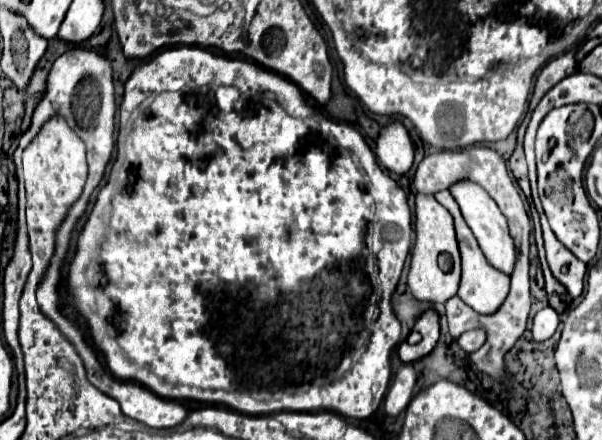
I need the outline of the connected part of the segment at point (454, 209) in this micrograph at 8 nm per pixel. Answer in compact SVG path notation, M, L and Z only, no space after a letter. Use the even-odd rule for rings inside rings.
M445 190L445 192L437 192L435 198L439 200L439 204L443 204L443 206L451 212L451 216L453 216L453 220L455 220L455 232L457 232L457 240L459 240L461 266L463 266L461 286L459 286L457 296L459 296L467 306L471 306L475 312L489 316L489 314L497 312L497 308L501 308L501 304L505 302L505 298L507 298L507 294L509 294L509 276L505 276L503 272L491 268L491 264L485 260L485 256L483 256L483 252L481 252L481 248L479 248L479 244L477 244L471 228L465 224L463 216L461 216L461 210L459 210L459 204L453 200L451 192L447 192L447 190Z

